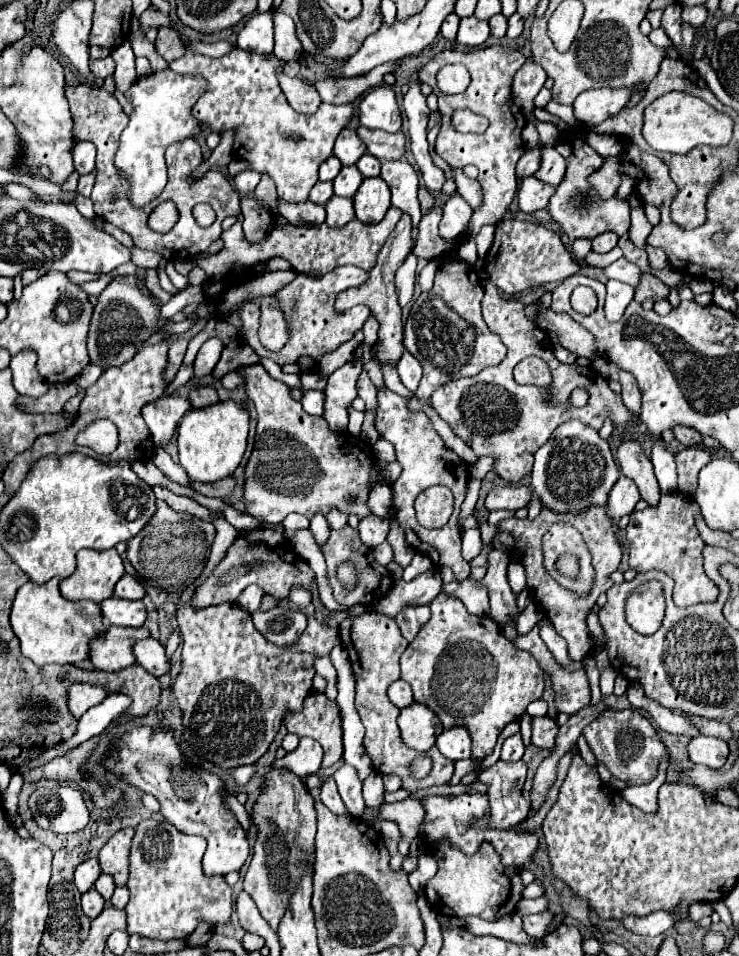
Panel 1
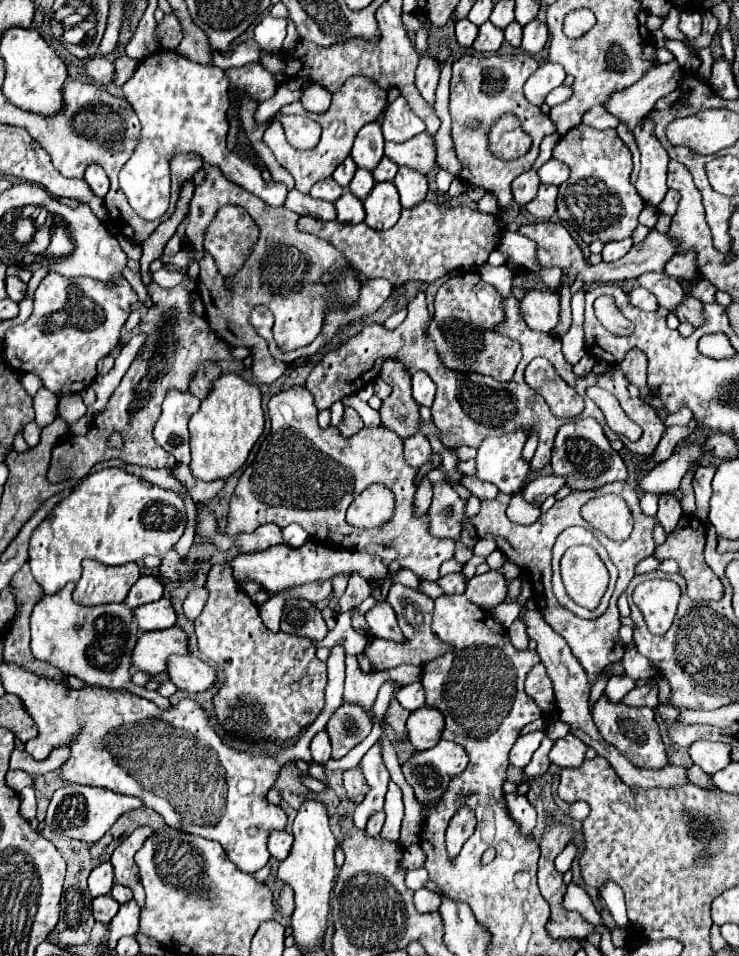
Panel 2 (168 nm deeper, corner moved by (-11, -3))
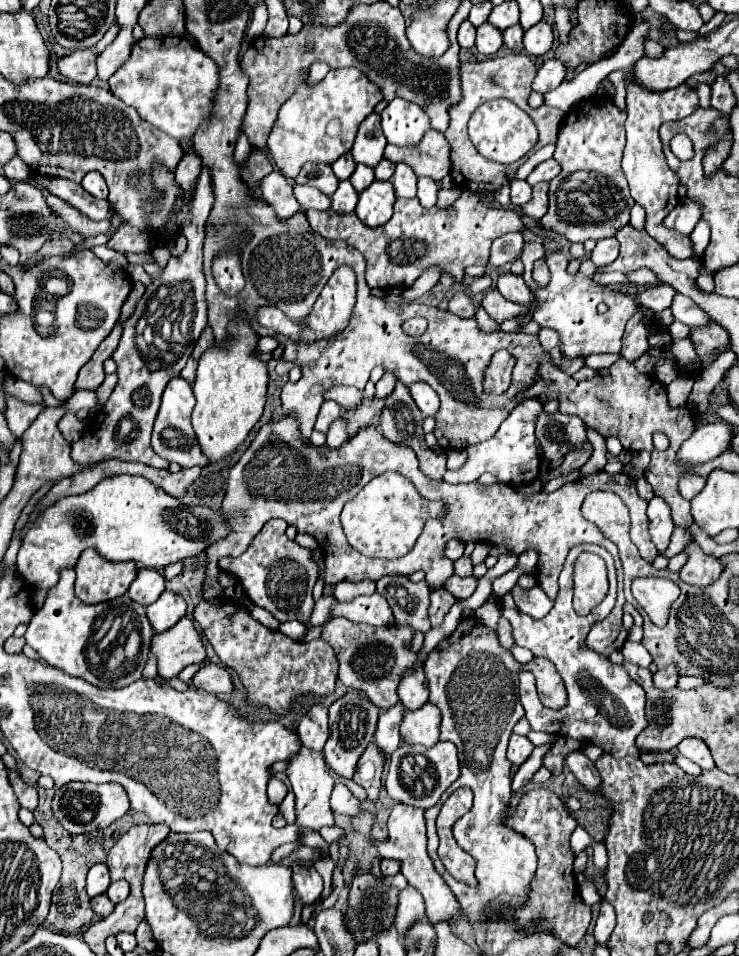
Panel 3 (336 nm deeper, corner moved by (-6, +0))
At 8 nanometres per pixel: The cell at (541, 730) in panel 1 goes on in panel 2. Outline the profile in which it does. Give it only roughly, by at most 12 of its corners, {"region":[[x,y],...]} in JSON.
{"region":[[566,735],[550,751],[550,761],[560,769],[584,763],[586,745]]}

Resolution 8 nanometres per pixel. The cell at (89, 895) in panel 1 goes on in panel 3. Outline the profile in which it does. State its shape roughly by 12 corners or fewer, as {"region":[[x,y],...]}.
{"region":[[105,894],[91,898],[91,908],[99,918],[113,912],[113,904]]}

